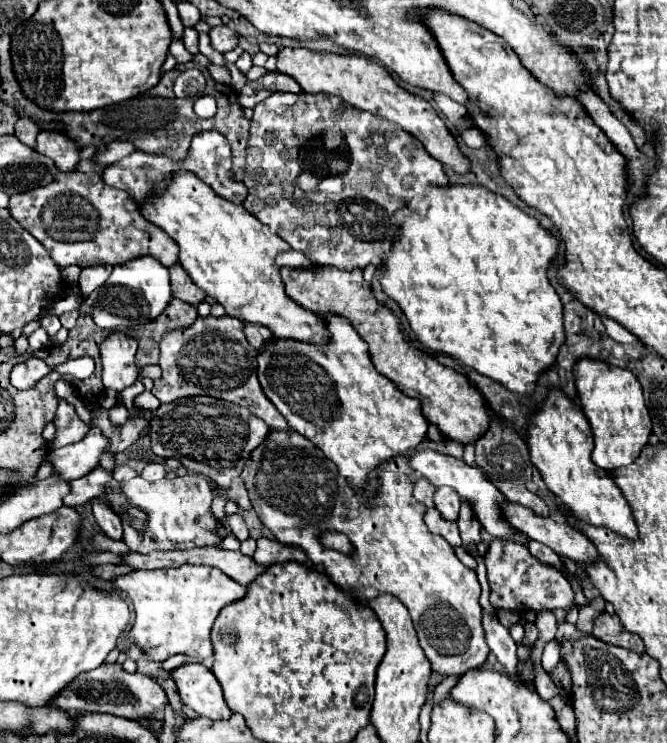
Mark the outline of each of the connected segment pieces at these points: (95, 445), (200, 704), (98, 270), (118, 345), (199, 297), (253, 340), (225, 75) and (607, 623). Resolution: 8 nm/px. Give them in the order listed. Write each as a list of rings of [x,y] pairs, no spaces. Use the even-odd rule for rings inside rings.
[[[94,426],[84,436],[84,440],[64,448],[52,448],[50,458],[56,472],[62,474],[64,480],[74,480],[100,464],[100,454],[104,454],[108,444],[110,440],[102,434],[100,428]]]
[[[188,662],[170,672],[172,680],[178,686],[182,702],[204,718],[230,718],[232,710],[228,708],[222,688],[214,674],[198,662]]]
[[[88,266],[88,268],[82,268],[78,286],[84,292],[84,296],[88,296],[92,290],[102,286],[108,280],[110,274],[112,274],[112,266]]]
[[[112,332],[100,344],[100,348],[106,348],[102,352],[104,386],[116,392],[122,392],[124,388],[132,386],[138,378],[138,368],[134,364],[134,348],[138,348],[136,340],[122,332]]]
[[[180,264],[170,266],[170,284],[172,284],[172,296],[180,298],[192,306],[198,306],[206,298],[204,290],[200,290],[192,282],[192,278],[184,272],[184,268],[180,268]]]
[[[246,324],[244,332],[246,332],[248,342],[250,342],[256,350],[260,350],[264,344],[268,344],[268,340],[272,340],[272,332],[270,332],[268,328],[260,326],[260,324]]]
[[[210,64],[208,70],[212,76],[212,78],[220,83],[229,85],[231,82],[231,75],[228,70],[224,67],[220,67],[214,64]]]
[[[600,614],[594,622],[594,636],[602,642],[608,642],[608,644],[614,644],[614,646],[622,646],[622,648],[628,648],[632,652],[638,652],[642,654],[644,652],[644,644],[640,640],[640,636],[628,632],[622,624],[620,624],[620,618],[618,616],[610,616],[610,614]]]

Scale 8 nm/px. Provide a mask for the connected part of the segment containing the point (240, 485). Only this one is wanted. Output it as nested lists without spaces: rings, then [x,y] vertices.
[[[236,478],[236,480],[232,480],[232,484],[230,484],[230,488],[228,488],[226,496],[228,496],[228,500],[234,500],[234,502],[238,502],[238,506],[240,506],[242,510],[250,510],[250,508],[252,508],[252,504],[250,504],[250,498],[248,498],[248,492],[246,492],[246,488],[244,488],[244,482],[242,482],[242,478]]]

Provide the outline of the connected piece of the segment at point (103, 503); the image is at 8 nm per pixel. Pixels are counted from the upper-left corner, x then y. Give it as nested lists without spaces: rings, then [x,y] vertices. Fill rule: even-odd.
[[[104,494],[98,496],[96,500],[92,500],[92,512],[94,512],[94,518],[96,518],[98,526],[104,530],[106,536],[110,536],[110,538],[114,538],[114,540],[123,538],[122,522],[120,522],[120,518],[118,518],[116,513],[110,508],[108,498],[106,498]]]

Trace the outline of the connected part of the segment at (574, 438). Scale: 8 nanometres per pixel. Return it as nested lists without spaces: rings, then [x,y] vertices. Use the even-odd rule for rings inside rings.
[[[552,390],[544,400],[542,410],[530,418],[528,448],[532,464],[540,470],[548,490],[582,522],[592,526],[606,526],[608,530],[628,538],[638,538],[638,526],[632,516],[628,500],[624,500],[620,488],[608,472],[596,468],[590,460],[592,454],[592,432],[582,410],[566,398],[560,390]]]

